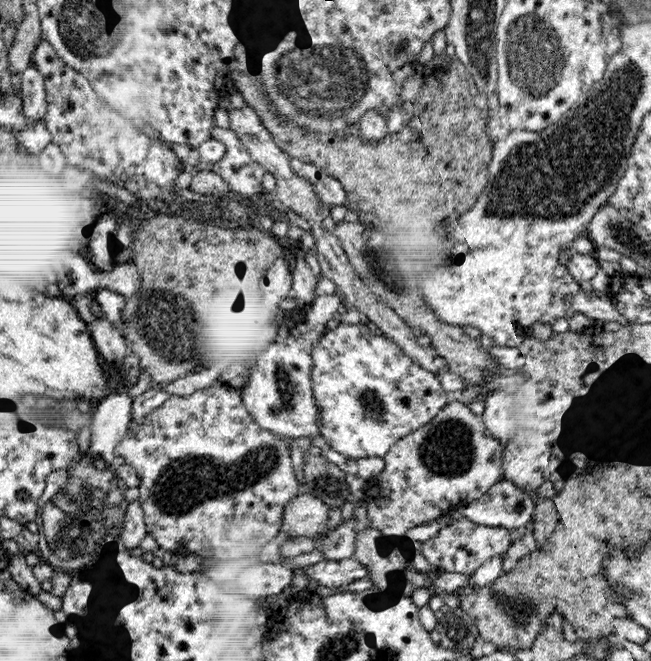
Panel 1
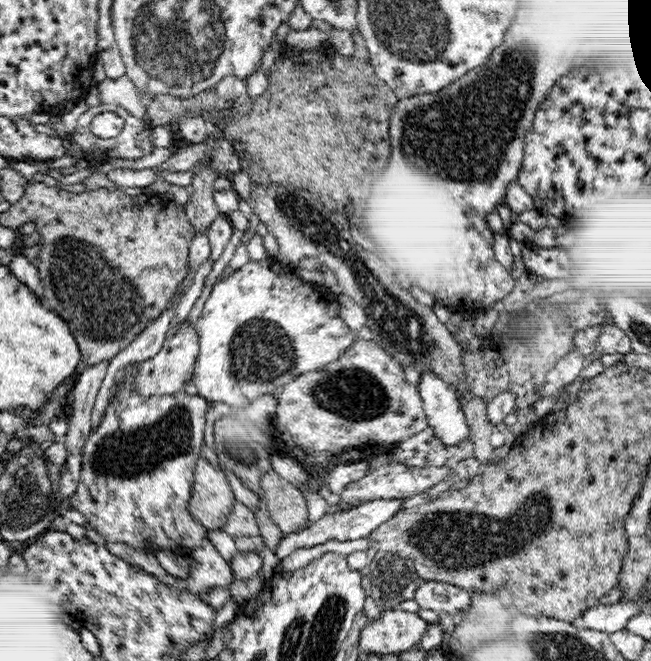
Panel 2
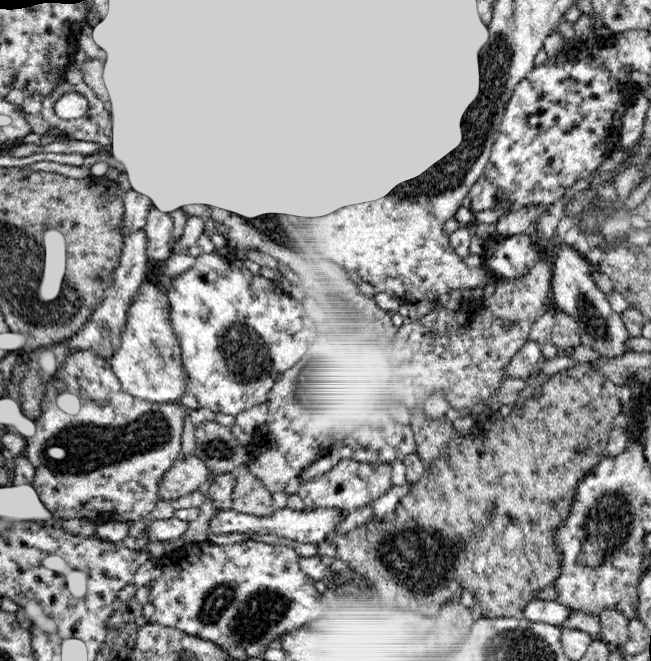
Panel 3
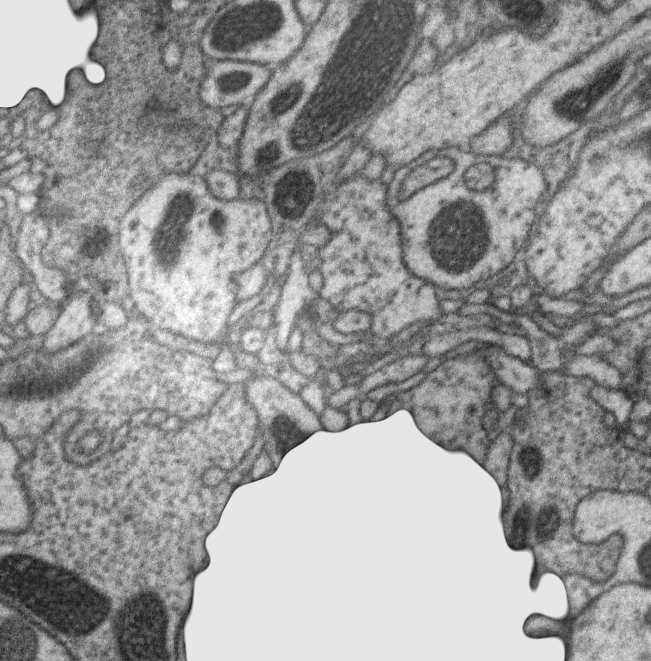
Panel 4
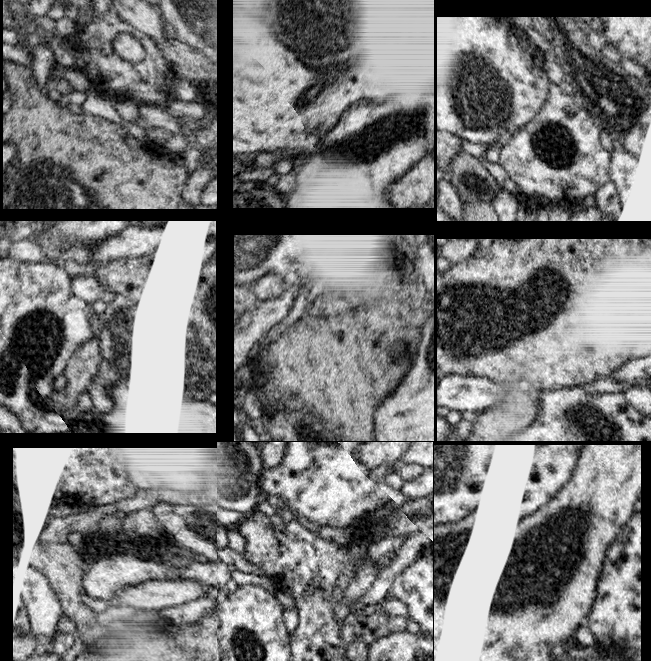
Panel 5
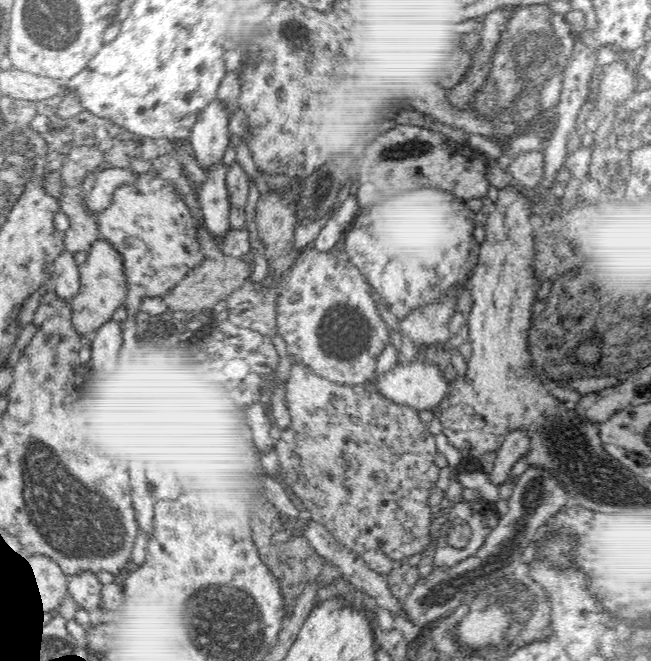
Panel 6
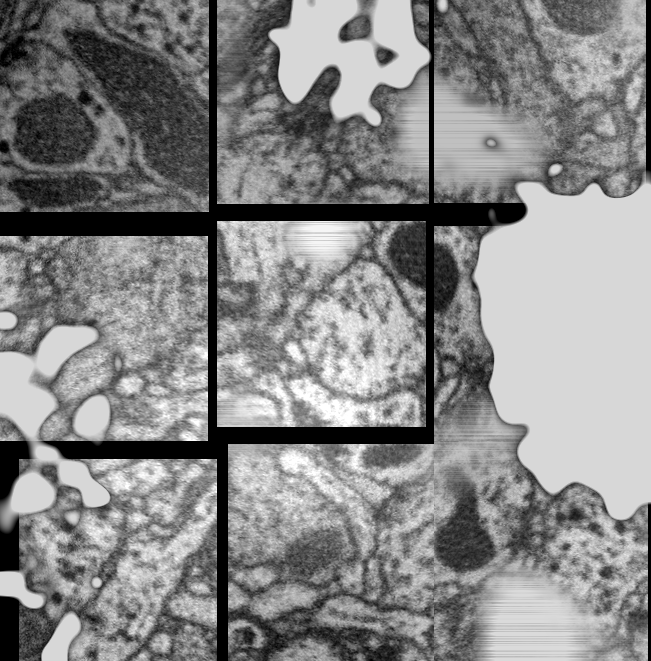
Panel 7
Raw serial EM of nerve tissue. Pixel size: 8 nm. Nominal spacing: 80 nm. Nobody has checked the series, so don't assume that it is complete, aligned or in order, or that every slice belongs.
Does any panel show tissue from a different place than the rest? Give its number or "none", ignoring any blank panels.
4

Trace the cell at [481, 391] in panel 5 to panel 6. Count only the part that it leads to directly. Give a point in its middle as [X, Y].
[105, 344]

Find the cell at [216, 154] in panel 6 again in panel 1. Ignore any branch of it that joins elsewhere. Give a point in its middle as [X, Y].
[260, 580]

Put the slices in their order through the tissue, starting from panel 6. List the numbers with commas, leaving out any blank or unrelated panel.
6, 7, 1, 3, 2, 5

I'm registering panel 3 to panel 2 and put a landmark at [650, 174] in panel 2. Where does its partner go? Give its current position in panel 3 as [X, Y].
[613, 157]

